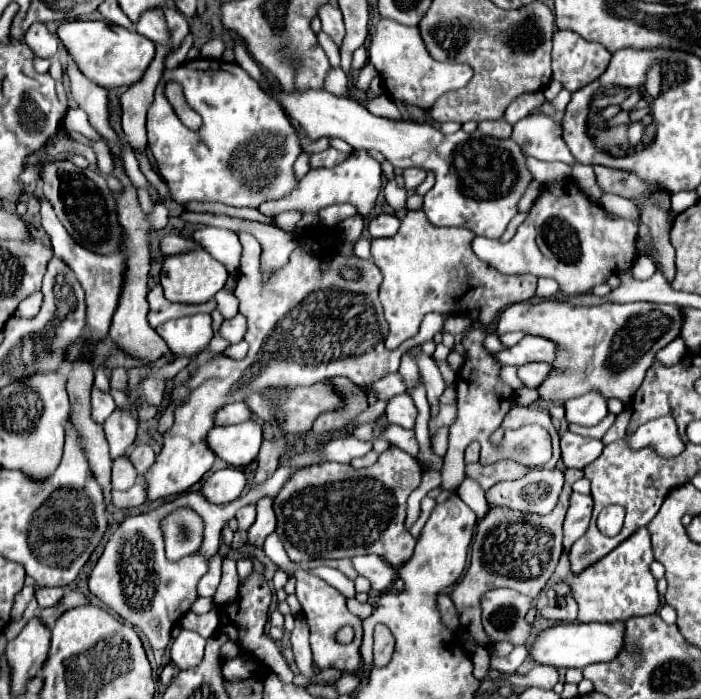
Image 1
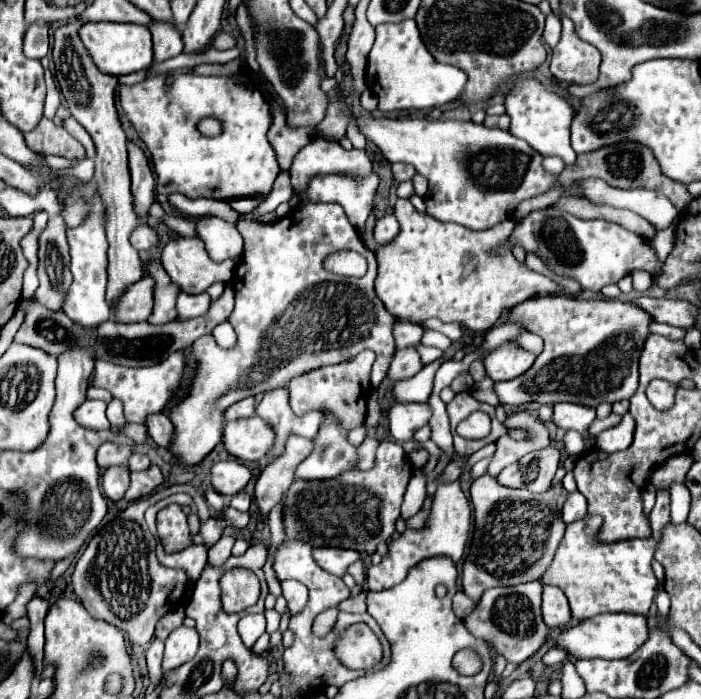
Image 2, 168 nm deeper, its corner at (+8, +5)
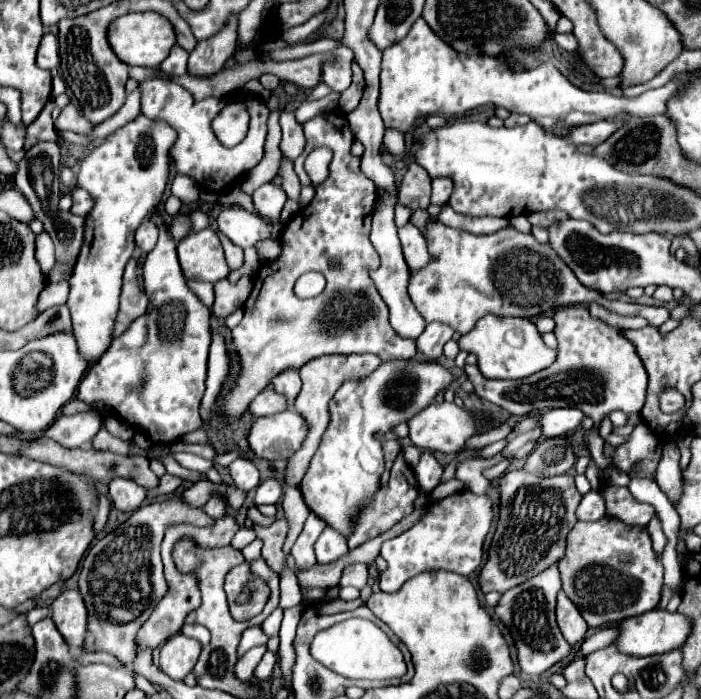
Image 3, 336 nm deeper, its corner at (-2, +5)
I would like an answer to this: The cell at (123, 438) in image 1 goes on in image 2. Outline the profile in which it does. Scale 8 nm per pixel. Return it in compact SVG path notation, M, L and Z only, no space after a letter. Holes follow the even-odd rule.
M104 441L98 449L98 465L100 467L112 467L112 465L126 465L128 455L132 449L128 445L118 445L112 441Z

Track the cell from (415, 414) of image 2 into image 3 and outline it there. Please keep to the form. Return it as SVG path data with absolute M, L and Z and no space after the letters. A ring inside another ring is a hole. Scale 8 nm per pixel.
M430 403L426 409L422 409L414 419L408 421L410 427L410 441L418 449L428 449L428 451L440 451L440 453L464 453L466 441L480 433L482 427L490 425L492 417L490 413L482 411L468 411L464 407L458 407L456 403Z

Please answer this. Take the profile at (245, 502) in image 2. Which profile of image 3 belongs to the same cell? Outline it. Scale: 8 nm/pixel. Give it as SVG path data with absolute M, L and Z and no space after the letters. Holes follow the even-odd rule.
M266 479L258 485L256 495L254 495L254 505L262 503L278 503L278 499L284 493L284 485L280 479Z

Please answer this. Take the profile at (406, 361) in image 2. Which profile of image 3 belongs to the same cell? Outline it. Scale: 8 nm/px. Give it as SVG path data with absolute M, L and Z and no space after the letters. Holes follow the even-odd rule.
M428 323L424 333L416 339L418 341L418 351L424 353L426 359L438 359L442 355L442 347L446 341L450 341L454 335L454 329L442 323Z

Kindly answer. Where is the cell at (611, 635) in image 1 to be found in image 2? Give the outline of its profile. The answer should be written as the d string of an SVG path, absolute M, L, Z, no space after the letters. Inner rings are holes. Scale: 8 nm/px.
M604 613L598 617L592 617L590 621L580 621L574 627L568 627L560 633L560 637L556 639L556 647L566 651L572 659L590 659L590 657L604 657L608 655L608 659L626 659L628 655L632 655L648 637L646 631L646 617L644 615L632 615L632 613Z

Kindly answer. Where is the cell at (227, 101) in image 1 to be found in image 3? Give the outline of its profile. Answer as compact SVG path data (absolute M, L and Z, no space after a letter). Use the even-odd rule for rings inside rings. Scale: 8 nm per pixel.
M152 77L142 81L140 85L140 103L142 103L142 113L152 119L162 119L170 127L176 129L178 139L170 149L170 157L176 163L178 173L190 175L196 179L202 187L216 191L218 195L228 193L228 189L252 167L260 163L264 157L264 141L266 141L266 121L268 121L268 107L262 101L250 101L250 129L248 137L240 141L236 147L224 147L212 133L212 119L220 113L224 105L230 103L230 99L216 99L208 97L202 101L196 101L188 89L182 85L176 85L170 79L160 79Z

